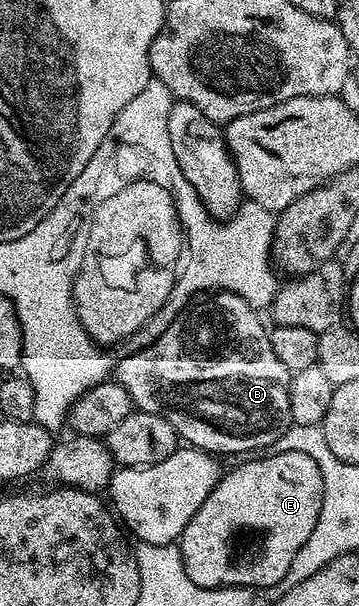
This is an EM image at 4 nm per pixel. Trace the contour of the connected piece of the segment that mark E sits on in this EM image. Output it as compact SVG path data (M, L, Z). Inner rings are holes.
M296 450L271 453L248 457L228 474L226 471L213 492L205 496L205 504L201 504L193 520L185 524L177 545L183 553L185 572L193 584L210 590L216 590L219 586L275 586L285 576L285 572L289 572L289 564L293 564L293 556L301 552L301 544L313 536L313 528L317 528L317 516L321 516L323 495L321 468L317 468L317 460Z

